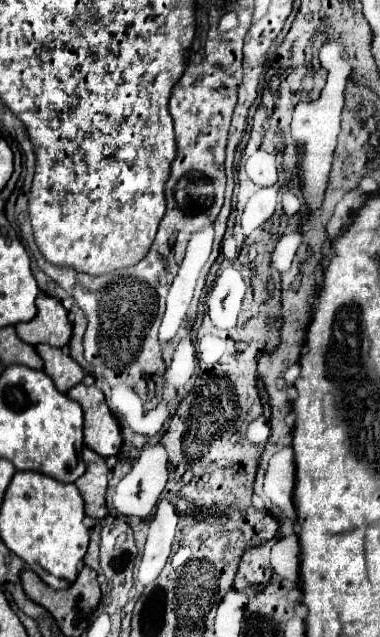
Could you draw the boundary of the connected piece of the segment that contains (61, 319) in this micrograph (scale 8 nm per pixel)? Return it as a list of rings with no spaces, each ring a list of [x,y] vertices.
[[[40,296],[36,300],[36,316],[26,324],[18,324],[16,332],[26,344],[50,344],[62,348],[68,344],[72,336],[72,324],[68,320],[68,312],[60,304],[58,298]]]

